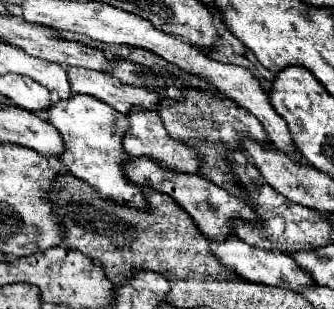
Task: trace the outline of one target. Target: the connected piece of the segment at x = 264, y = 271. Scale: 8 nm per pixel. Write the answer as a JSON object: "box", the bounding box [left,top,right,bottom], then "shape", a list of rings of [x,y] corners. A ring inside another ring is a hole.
{"box":[211,236,313,290],"shape":[[[229,236],[225,242],[215,242],[211,240],[211,252],[227,266],[231,268],[237,276],[241,276],[247,282],[257,282],[257,284],[267,284],[267,286],[277,286],[277,288],[287,288],[287,290],[295,290],[305,286],[313,286],[313,280],[309,276],[309,272],[305,272],[303,268],[297,268],[295,260],[291,260],[289,254],[283,254],[279,250],[261,250],[257,246],[249,246],[247,242],[239,240],[237,236]]]}

